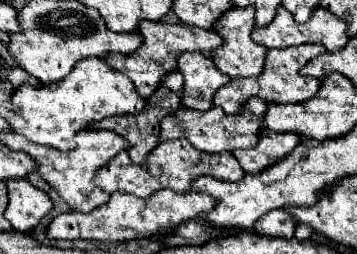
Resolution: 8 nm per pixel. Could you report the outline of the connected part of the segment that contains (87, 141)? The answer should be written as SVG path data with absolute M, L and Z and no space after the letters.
M84 130L84 142L80 142L80 144L82 146L78 146L70 152L62 152L62 150L56 150L56 148L42 146L42 158L40 158L38 172L52 188L58 190L58 194L70 204L72 210L90 212L96 206L102 206L110 200L108 192L94 186L94 176L96 176L98 168L102 168L118 152L128 150L130 144L128 144L126 138L122 138L122 136L118 136L110 130Z

